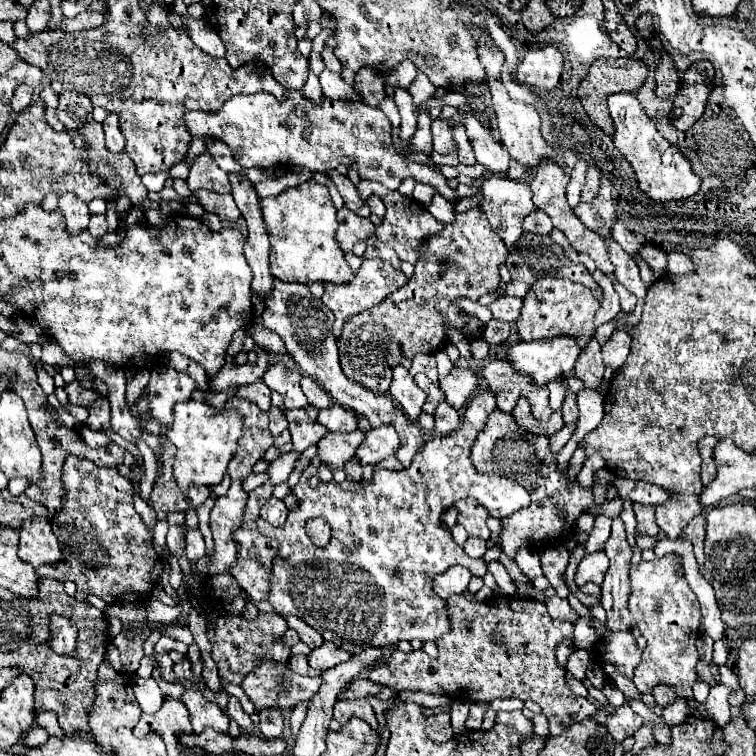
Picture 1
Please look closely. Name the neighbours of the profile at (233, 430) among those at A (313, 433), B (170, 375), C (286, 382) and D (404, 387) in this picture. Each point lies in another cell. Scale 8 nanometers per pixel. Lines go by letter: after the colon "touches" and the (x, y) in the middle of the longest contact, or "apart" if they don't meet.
A: apart
B: touches (172, 411)
C: apart
D: apart

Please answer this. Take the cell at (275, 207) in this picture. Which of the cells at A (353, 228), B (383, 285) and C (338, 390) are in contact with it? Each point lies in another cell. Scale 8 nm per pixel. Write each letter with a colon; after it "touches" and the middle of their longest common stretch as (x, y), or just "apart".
A: touches (336, 233)
B: touches (340, 284)
C: touches (289, 282)

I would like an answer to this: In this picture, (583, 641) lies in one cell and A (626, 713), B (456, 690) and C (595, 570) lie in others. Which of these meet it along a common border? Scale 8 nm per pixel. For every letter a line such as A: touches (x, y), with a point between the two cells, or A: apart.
A: apart
B: touches (573, 631)
C: apart

